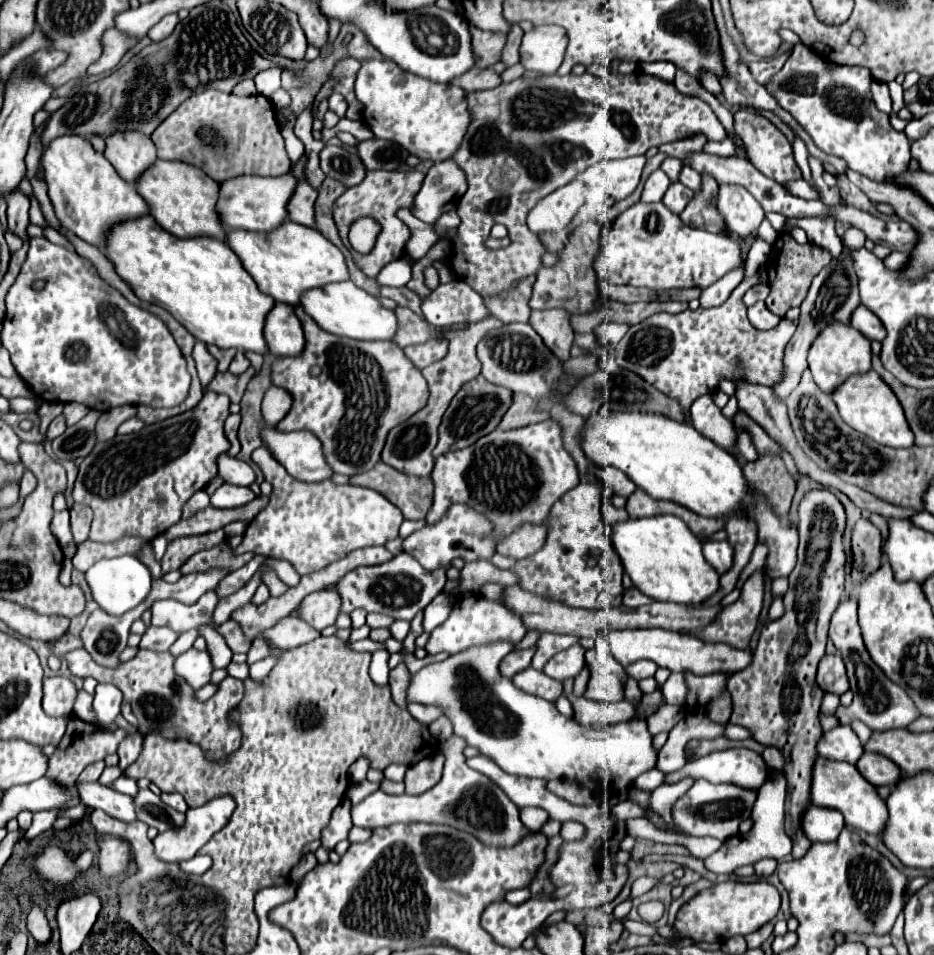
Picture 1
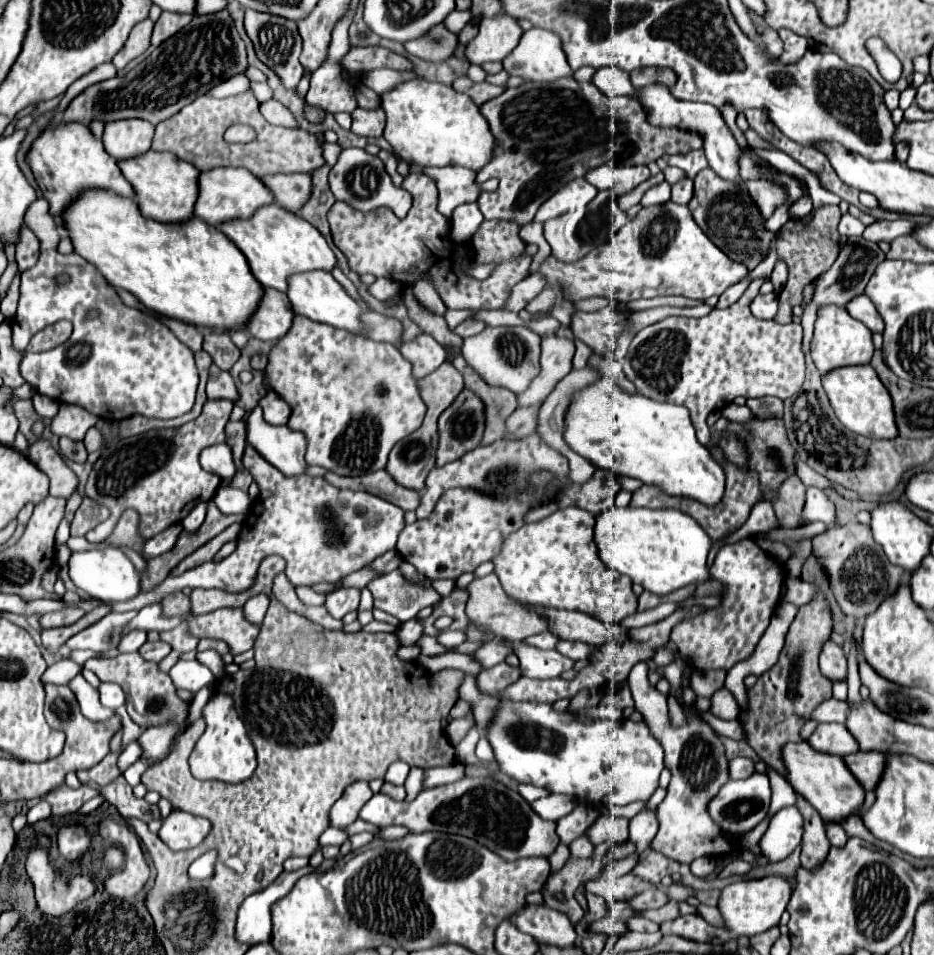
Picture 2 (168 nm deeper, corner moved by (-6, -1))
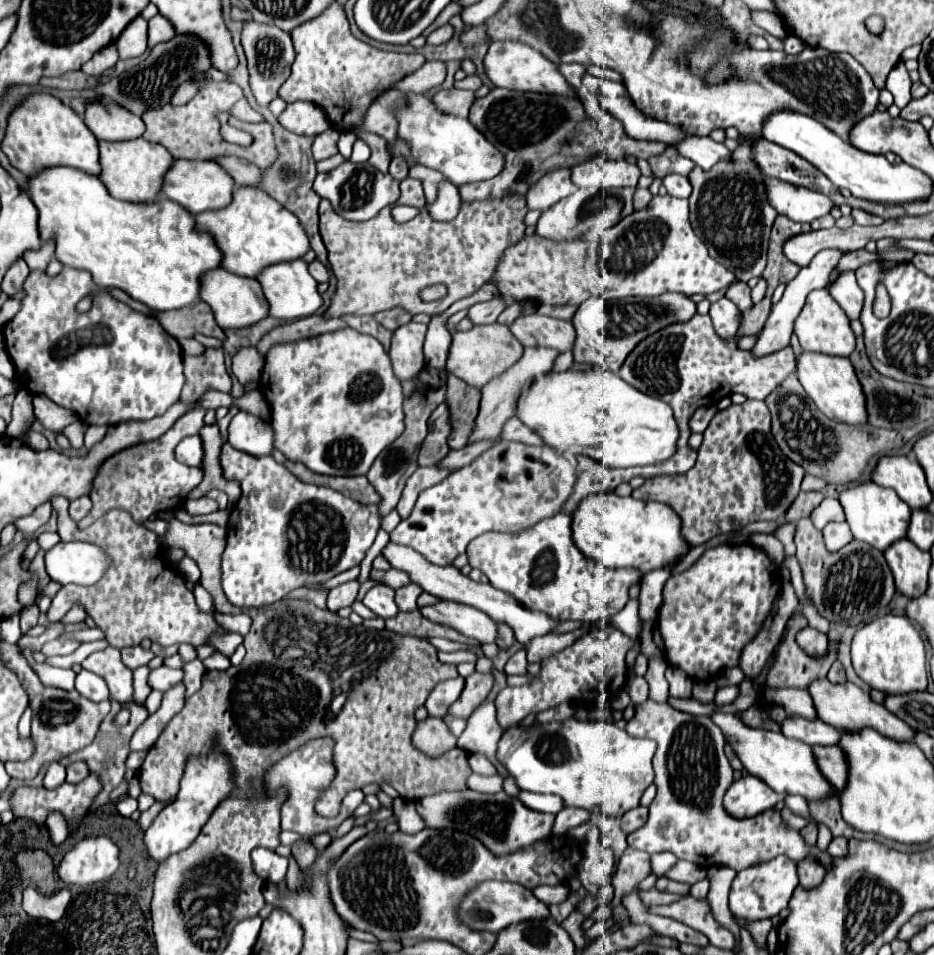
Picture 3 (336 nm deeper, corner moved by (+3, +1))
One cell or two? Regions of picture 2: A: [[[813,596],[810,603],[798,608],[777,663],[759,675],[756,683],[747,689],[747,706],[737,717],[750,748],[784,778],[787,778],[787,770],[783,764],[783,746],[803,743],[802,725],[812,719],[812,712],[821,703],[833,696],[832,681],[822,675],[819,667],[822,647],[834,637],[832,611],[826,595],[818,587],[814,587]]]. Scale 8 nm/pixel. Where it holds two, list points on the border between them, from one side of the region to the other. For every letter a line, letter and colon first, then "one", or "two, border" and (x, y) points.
A: one

